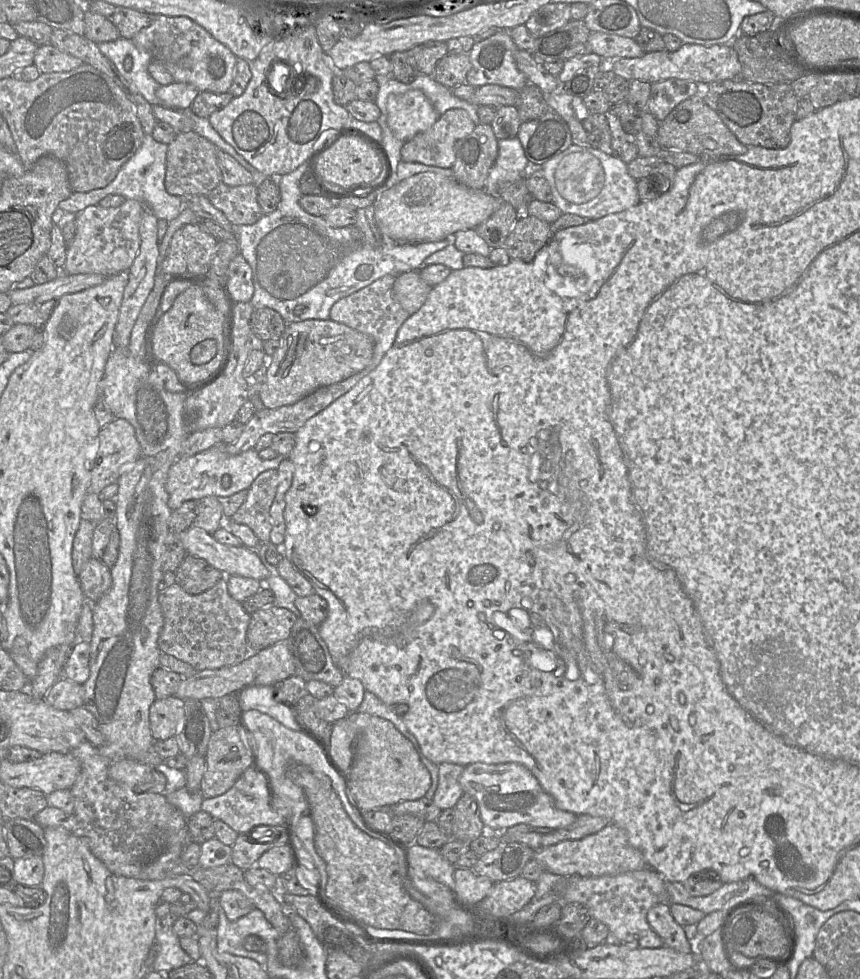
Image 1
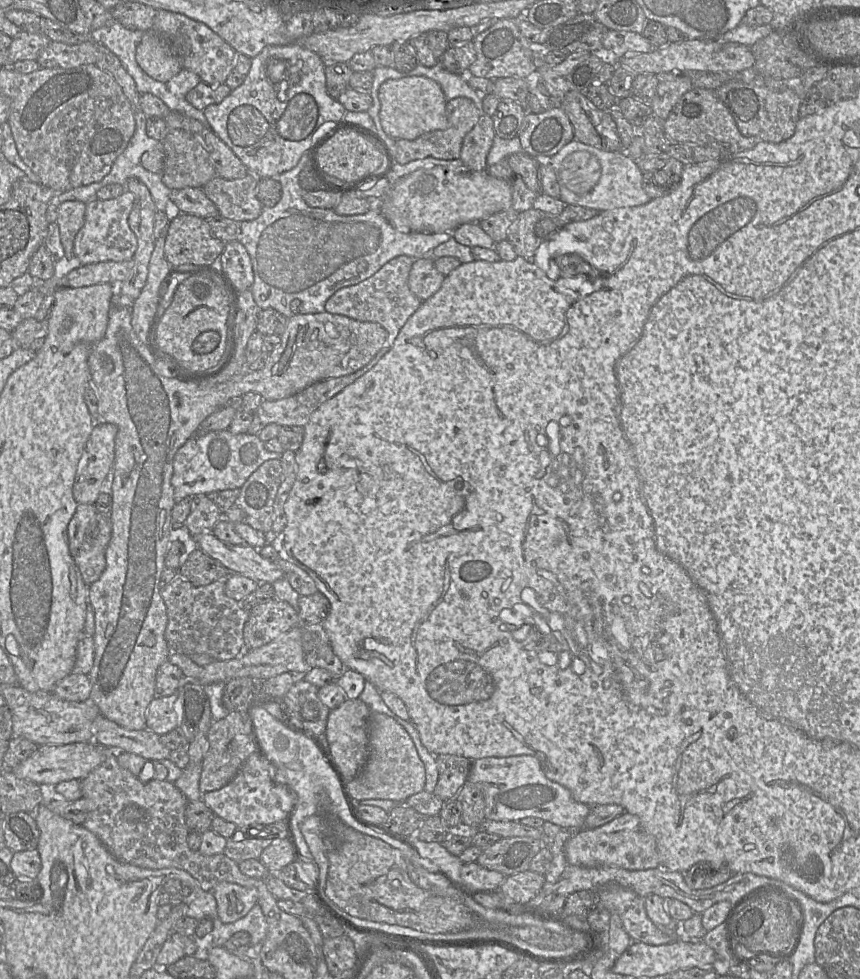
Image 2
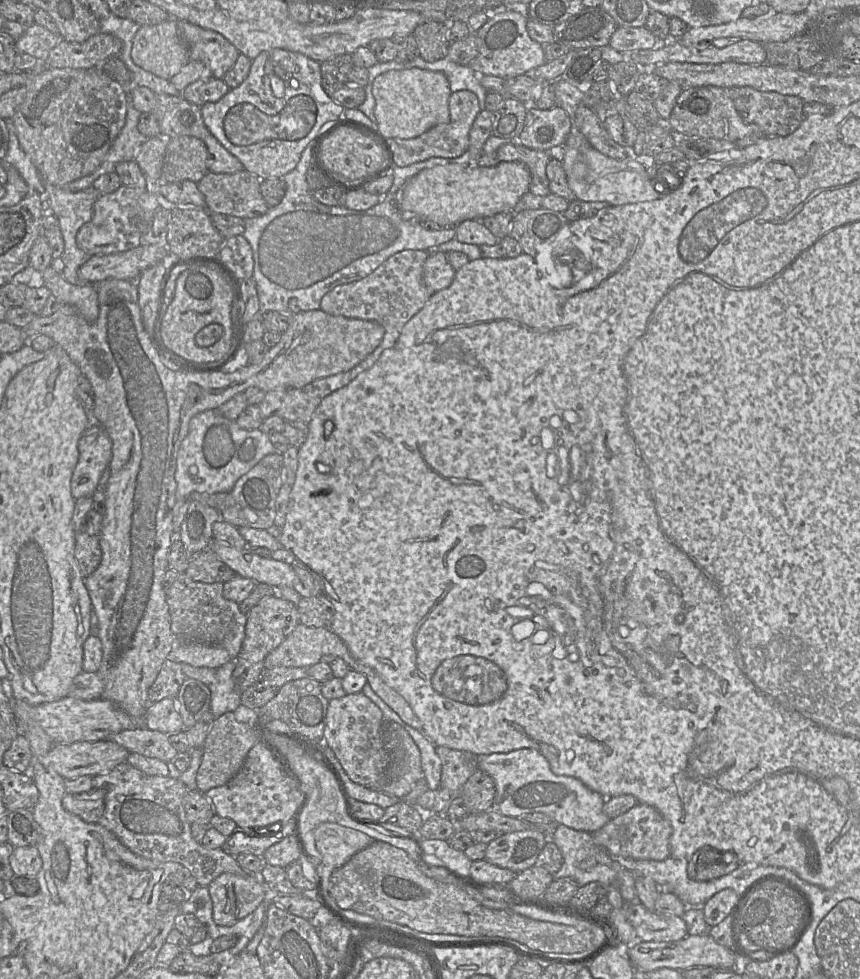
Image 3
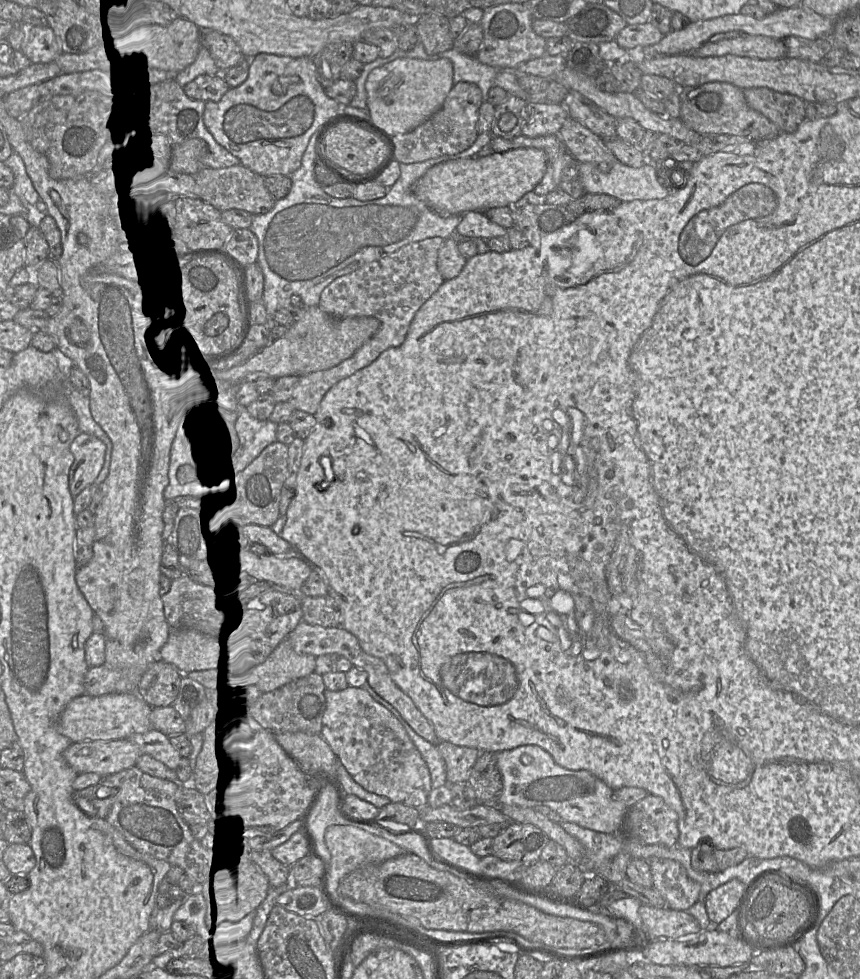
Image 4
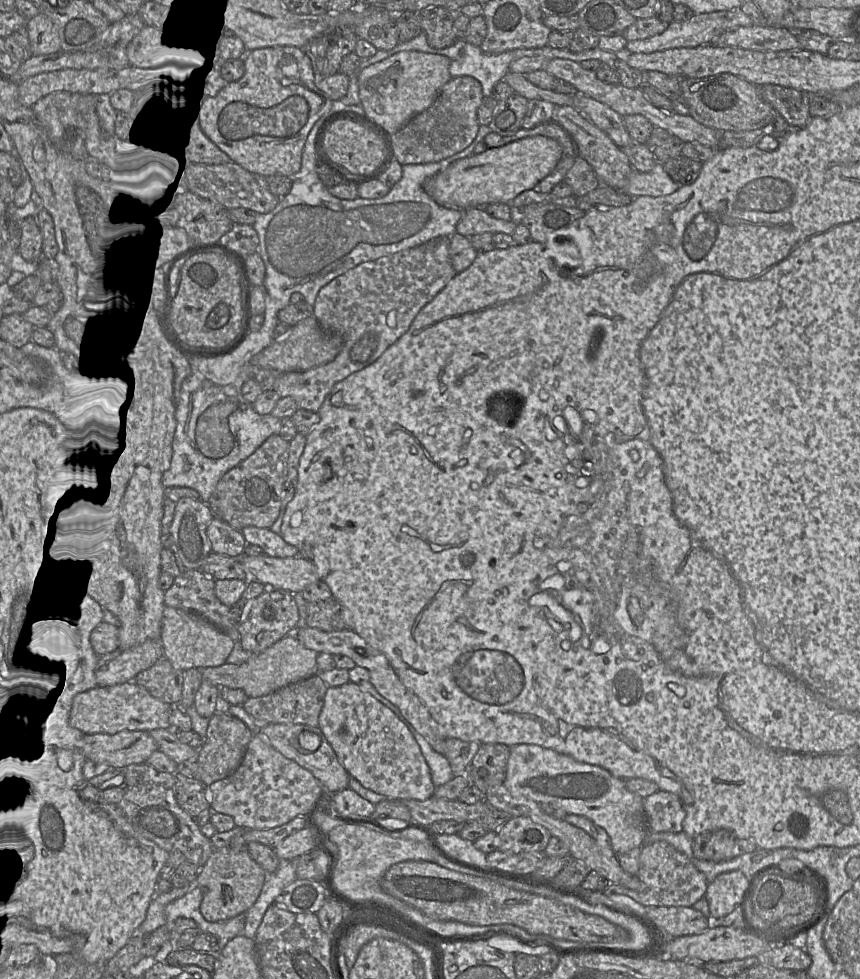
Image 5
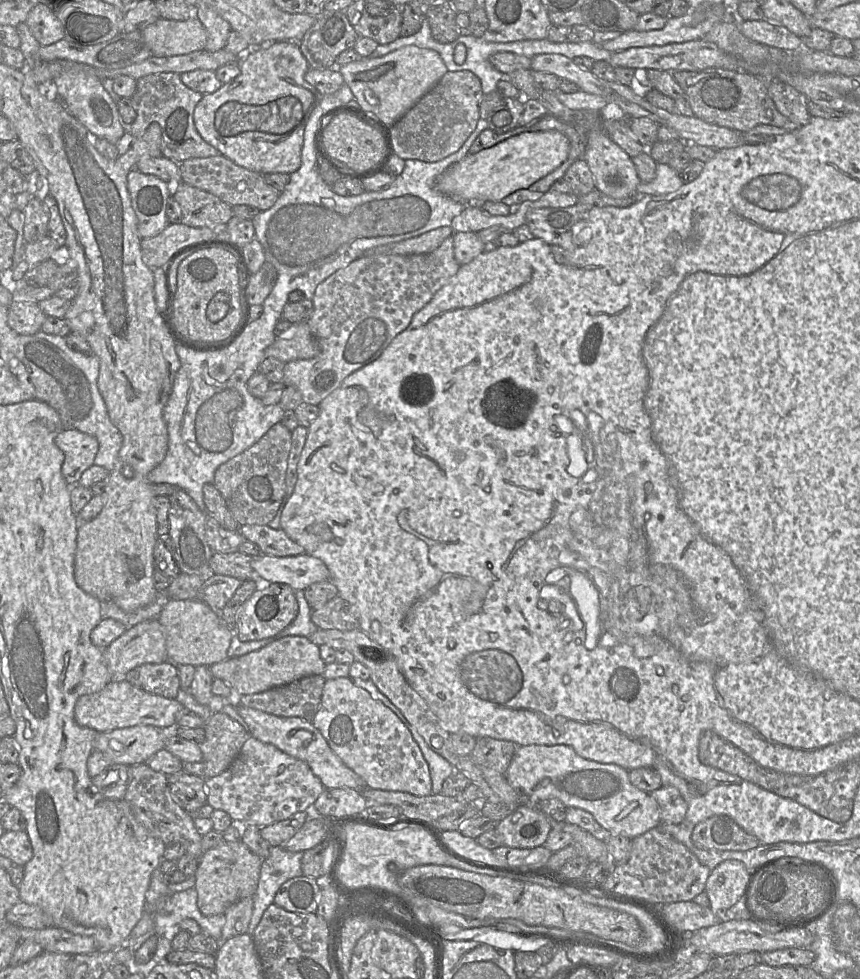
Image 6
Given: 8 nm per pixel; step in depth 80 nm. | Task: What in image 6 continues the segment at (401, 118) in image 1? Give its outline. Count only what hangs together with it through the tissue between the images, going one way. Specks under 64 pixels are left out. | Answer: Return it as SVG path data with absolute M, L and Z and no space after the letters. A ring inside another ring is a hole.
M405 46L377 58L362 58L342 65L338 70L359 106L389 128L448 72L436 51L417 46Z

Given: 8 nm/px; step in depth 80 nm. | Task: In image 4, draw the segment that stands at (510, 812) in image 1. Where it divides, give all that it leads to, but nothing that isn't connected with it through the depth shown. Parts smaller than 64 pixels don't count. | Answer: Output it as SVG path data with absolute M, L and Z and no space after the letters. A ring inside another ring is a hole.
M530 744L497 752L497 766L502 776L497 805L548 806L564 821L601 833L621 832L629 808L614 800L614 790L589 771L563 768L546 750Z

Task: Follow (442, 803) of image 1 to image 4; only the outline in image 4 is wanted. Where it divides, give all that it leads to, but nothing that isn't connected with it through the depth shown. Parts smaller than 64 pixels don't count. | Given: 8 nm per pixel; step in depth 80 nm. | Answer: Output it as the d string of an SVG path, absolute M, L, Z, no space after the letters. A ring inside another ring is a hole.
M440 741L437 750L446 764L447 781L466 784L480 751L476 748L458 746L446 741Z

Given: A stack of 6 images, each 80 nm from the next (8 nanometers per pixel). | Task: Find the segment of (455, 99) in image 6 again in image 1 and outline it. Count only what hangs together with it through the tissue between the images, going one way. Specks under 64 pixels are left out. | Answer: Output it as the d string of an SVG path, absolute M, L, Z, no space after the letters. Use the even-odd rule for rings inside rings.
M450 109L440 115L429 129L404 142L401 161L452 168L457 156L457 143L470 135L475 127L466 110Z

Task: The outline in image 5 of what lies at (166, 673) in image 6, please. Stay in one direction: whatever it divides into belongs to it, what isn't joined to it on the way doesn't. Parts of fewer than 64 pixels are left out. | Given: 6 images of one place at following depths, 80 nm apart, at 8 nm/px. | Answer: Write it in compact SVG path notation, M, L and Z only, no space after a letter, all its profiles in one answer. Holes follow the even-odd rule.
M162 658L153 666L137 674L134 682L145 688L153 697L178 705L182 697L183 671Z

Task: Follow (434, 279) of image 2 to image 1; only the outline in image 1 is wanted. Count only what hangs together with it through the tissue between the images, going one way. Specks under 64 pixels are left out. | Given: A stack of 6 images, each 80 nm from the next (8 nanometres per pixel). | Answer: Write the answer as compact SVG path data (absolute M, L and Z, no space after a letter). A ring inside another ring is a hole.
M413 270L396 277L393 296L401 307L412 316L424 304L432 288L422 280L419 270Z

